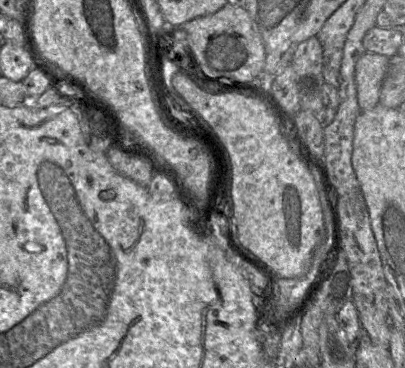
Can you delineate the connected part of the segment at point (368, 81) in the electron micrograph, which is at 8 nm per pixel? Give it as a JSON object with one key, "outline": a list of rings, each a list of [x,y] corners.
{"outline":[[[365,52],[355,65],[357,101],[362,111],[379,104],[380,88],[386,75],[389,57]]]}

